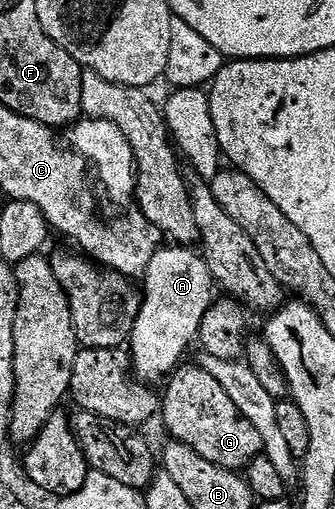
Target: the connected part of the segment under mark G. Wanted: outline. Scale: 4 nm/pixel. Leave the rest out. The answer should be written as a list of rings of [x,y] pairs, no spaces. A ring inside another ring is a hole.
[[[180,365],[167,376],[168,388],[162,391],[162,420],[171,438],[182,445],[190,445],[198,457],[206,457],[214,465],[227,471],[239,472],[247,468],[254,457],[264,450],[262,437],[246,417],[230,401],[226,389],[206,373],[199,365]]]

